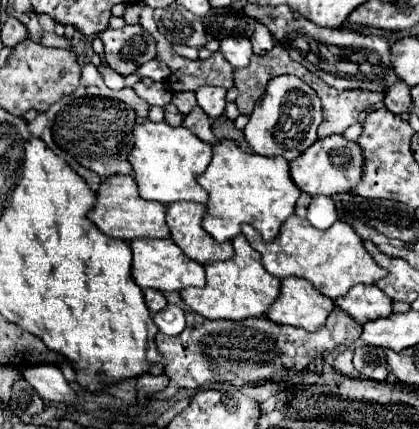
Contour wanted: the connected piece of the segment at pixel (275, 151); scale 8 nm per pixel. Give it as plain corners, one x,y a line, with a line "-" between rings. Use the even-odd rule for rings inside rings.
282,75
268,81
264,97
256,103
248,125
244,127
244,137
248,145
254,149
254,153
266,157
282,155
286,161
292,161
316,141
316,129
320,123
322,123
322,105
316,91
296,75
-
286,121
288,133
284,131

